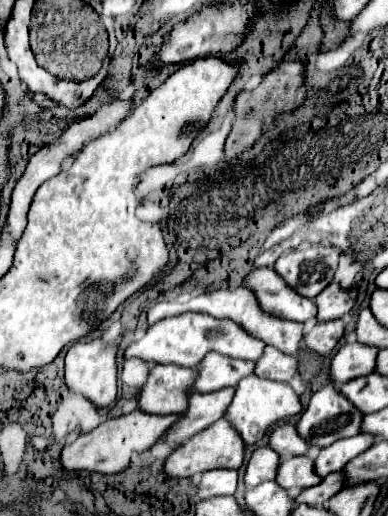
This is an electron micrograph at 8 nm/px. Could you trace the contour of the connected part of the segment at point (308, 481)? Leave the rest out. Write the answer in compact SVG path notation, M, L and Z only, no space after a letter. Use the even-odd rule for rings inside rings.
M289 456L287 460L281 458L275 482L289 490L289 488L311 488L319 484L321 478L313 470L313 460L309 460L307 456Z

